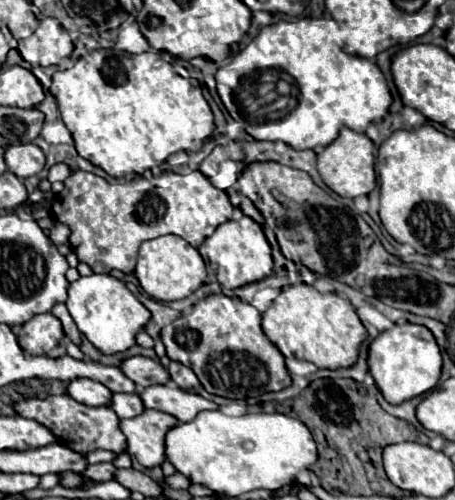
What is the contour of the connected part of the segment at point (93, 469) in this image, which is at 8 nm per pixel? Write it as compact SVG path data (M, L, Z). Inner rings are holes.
M95 463L95 465L89 465L81 475L93 483L103 483L103 481L111 481L113 479L113 463Z

